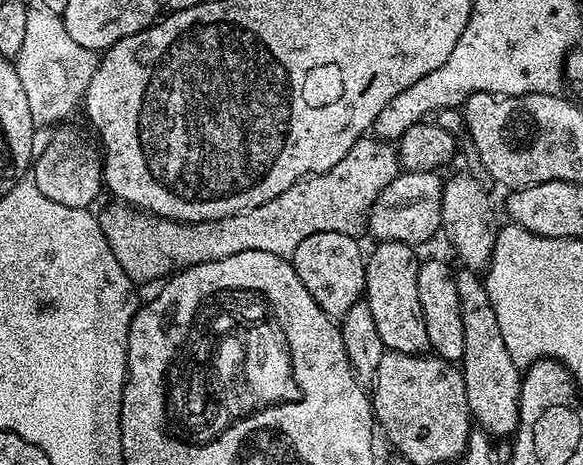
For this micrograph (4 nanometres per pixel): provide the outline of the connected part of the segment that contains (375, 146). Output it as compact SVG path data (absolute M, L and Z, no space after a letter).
M364 138L352 146L337 166L298 180L277 198L250 208L248 212L238 212L220 220L180 222L140 214L122 203L111 202L104 212L98 213L98 218L113 250L113 258L121 262L127 277L133 282L155 280L158 276L174 273L180 266L213 262L245 250L265 250L289 258L312 234L336 232L362 237L373 202L400 171L396 149L388 141Z

